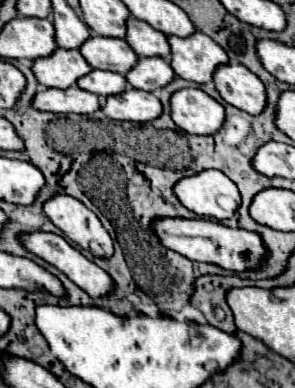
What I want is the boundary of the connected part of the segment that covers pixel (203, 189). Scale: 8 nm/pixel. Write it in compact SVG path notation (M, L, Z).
M202 170L180 178L174 184L180 204L204 218L226 220L240 206L240 194L234 182L220 170Z

